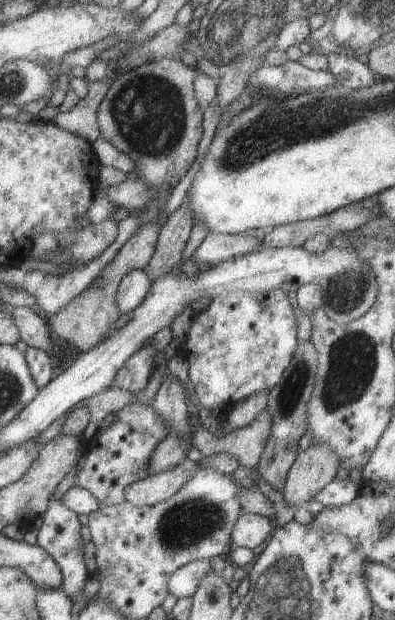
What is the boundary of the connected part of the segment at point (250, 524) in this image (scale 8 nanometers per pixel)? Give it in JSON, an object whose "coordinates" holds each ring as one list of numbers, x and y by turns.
{"coordinates":[[242,513,232,528,230,541,236,547,254,550,256,546,263,545,274,528,276,526,272,526,269,518]]}

